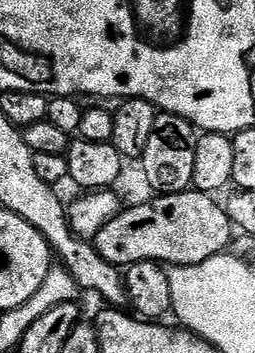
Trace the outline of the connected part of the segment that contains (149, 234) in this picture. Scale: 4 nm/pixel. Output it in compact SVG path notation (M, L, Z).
M189 188L177 194L160 194L153 202L144 202L141 206L121 209L96 234L94 245L96 250L111 266L127 268L139 262L158 262L174 266L193 266L202 264L214 256L225 253L234 237L234 227L228 218L227 209L216 203L211 194L204 194L195 188Z

